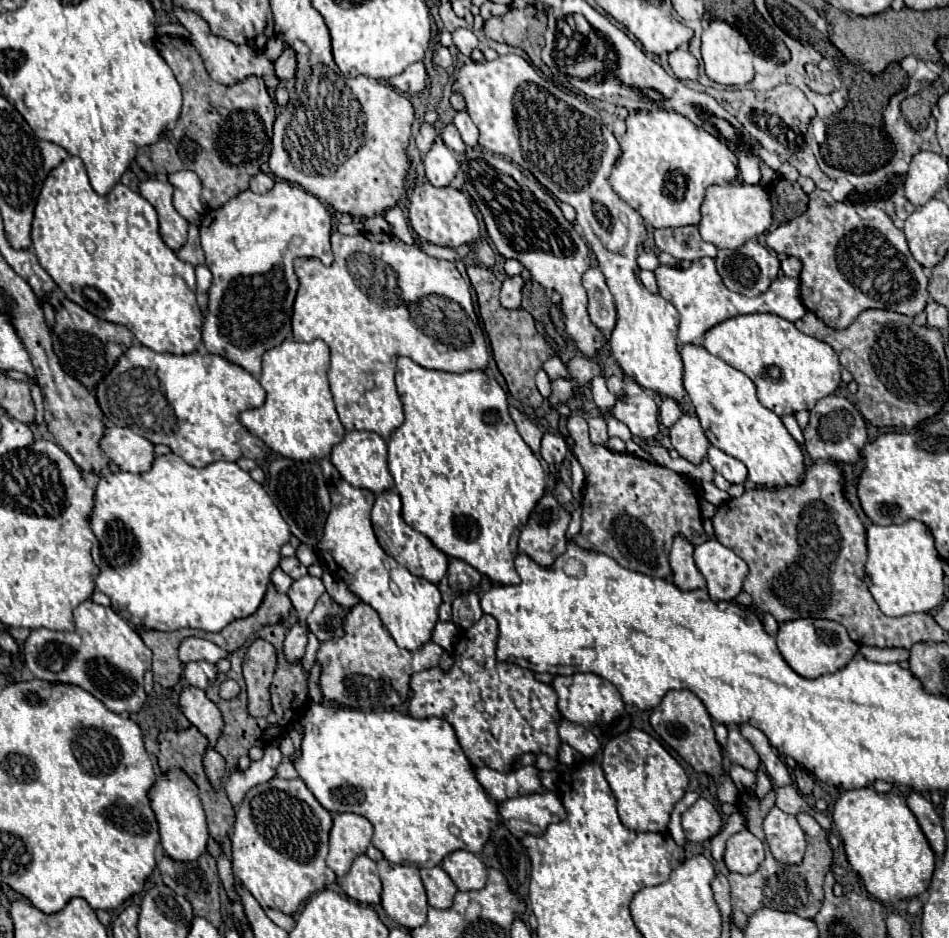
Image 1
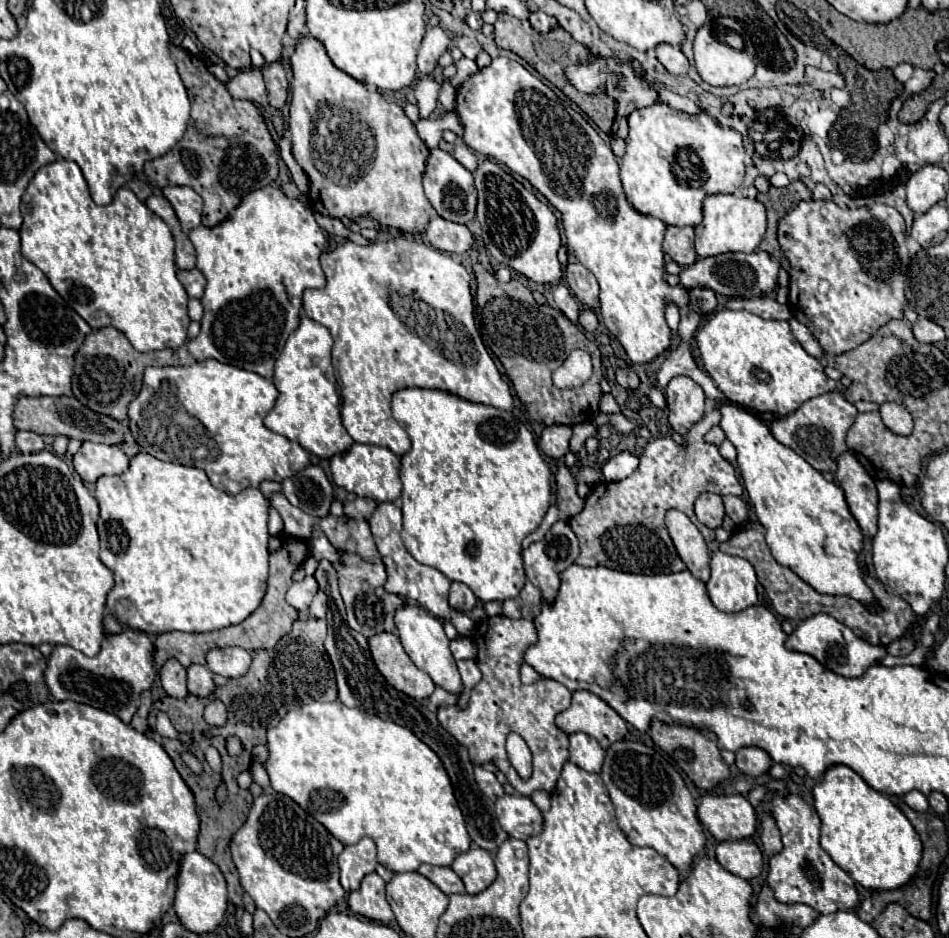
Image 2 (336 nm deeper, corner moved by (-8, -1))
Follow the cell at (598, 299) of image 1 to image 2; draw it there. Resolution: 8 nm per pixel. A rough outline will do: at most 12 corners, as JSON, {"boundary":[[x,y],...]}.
{"boundary":[[582,263],[566,265],[566,283],[580,303],[600,309],[600,287]]}

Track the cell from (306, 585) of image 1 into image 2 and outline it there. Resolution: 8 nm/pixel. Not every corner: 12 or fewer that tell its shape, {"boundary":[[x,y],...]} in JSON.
{"boundary":[[314,577],[292,583],[286,601],[298,611],[308,611],[318,593]]}

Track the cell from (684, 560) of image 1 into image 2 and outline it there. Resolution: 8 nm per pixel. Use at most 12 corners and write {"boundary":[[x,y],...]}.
{"boundary":[[680,511],[666,527],[688,571],[708,581],[708,547],[698,527]]}

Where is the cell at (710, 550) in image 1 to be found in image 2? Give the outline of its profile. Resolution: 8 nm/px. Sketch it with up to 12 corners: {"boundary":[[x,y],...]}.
{"boundary":[[720,549],[706,583],[724,613],[758,601],[754,567]]}

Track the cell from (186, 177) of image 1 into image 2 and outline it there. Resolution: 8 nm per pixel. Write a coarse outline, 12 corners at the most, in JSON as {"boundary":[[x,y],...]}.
{"boundary":[[164,187],[182,231],[202,225],[202,197],[192,187]]}

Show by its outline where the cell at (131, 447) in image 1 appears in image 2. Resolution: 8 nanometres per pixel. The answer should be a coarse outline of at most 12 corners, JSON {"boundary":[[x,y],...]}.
{"boundary":[[84,443],[74,469],[94,483],[102,475],[122,475],[130,457],[120,447]]}

